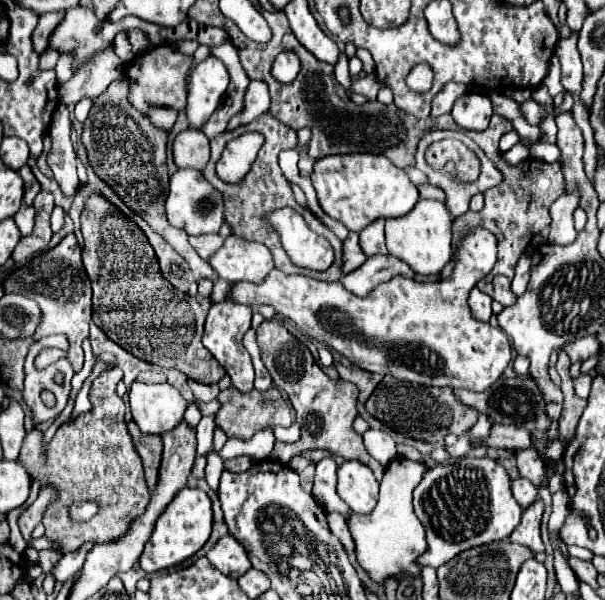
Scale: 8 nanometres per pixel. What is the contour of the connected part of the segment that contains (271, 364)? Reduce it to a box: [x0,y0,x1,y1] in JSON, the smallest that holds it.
[257,320,383,480]

